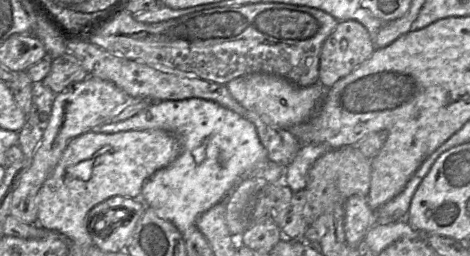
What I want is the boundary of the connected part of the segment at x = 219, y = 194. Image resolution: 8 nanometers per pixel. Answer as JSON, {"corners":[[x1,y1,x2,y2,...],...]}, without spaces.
{"corners":[[199,98,155,101,124,121,104,123,95,130,113,134,151,129,174,135,180,152,170,165,144,183,140,199,159,217,173,223,183,236,190,233,198,217,223,200,238,181,261,172,262,166,269,162,267,151,250,121,215,102]]}

